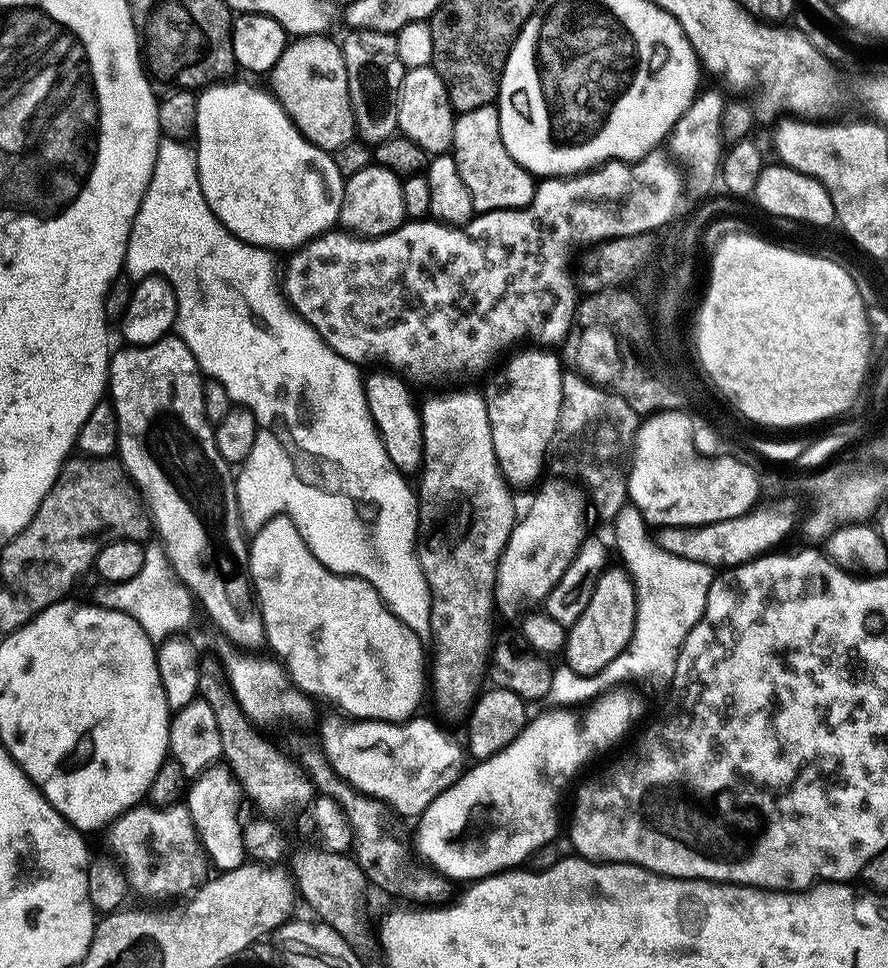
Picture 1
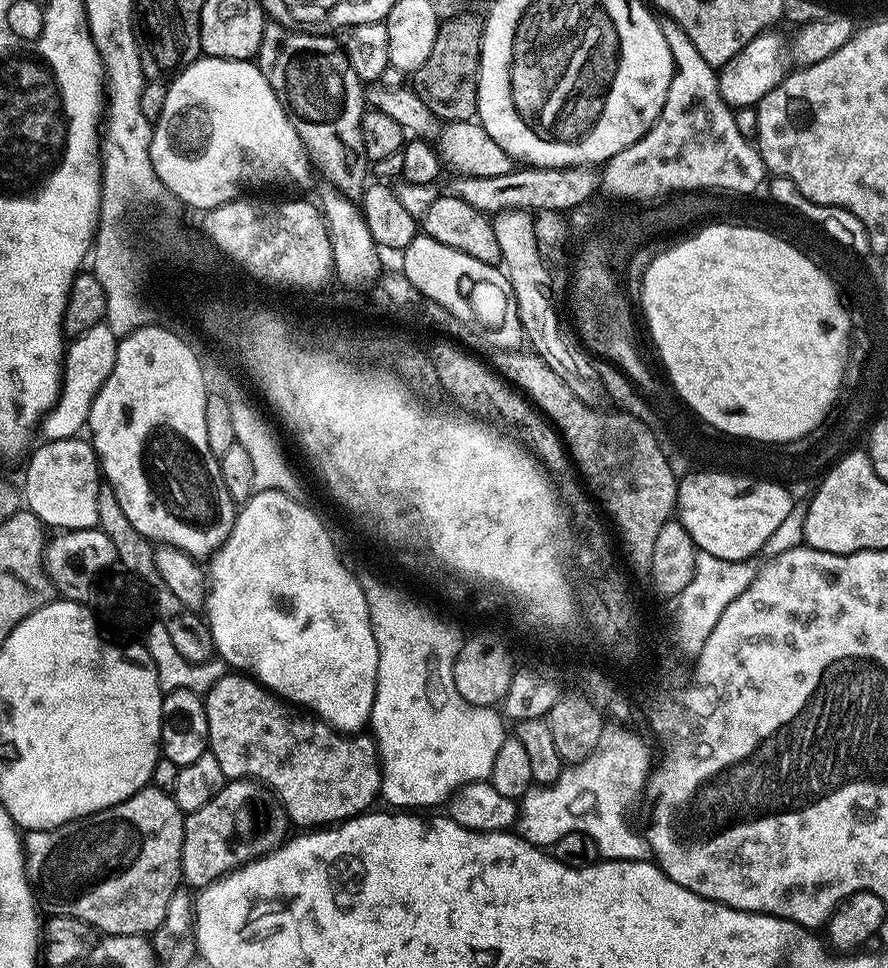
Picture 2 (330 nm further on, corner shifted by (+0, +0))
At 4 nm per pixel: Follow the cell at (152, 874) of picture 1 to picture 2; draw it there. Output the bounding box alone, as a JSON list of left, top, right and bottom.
[23,786,186,936]

